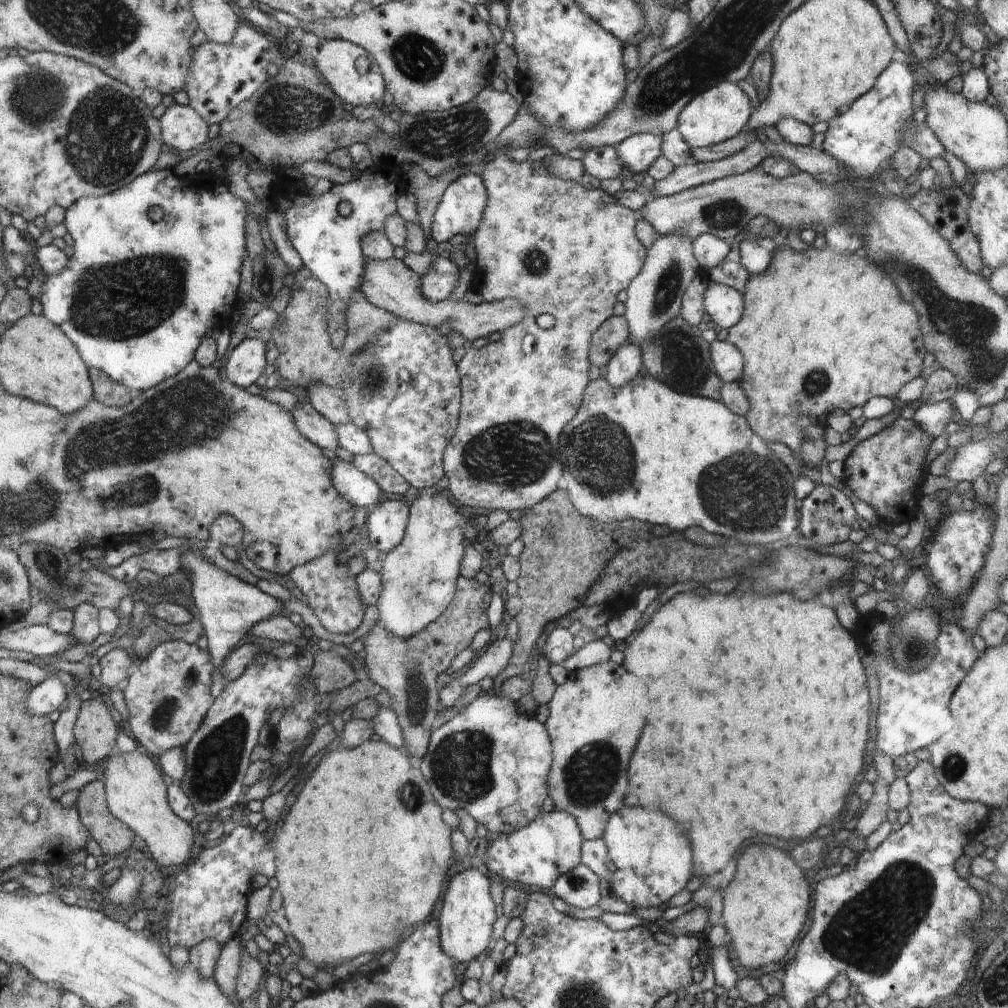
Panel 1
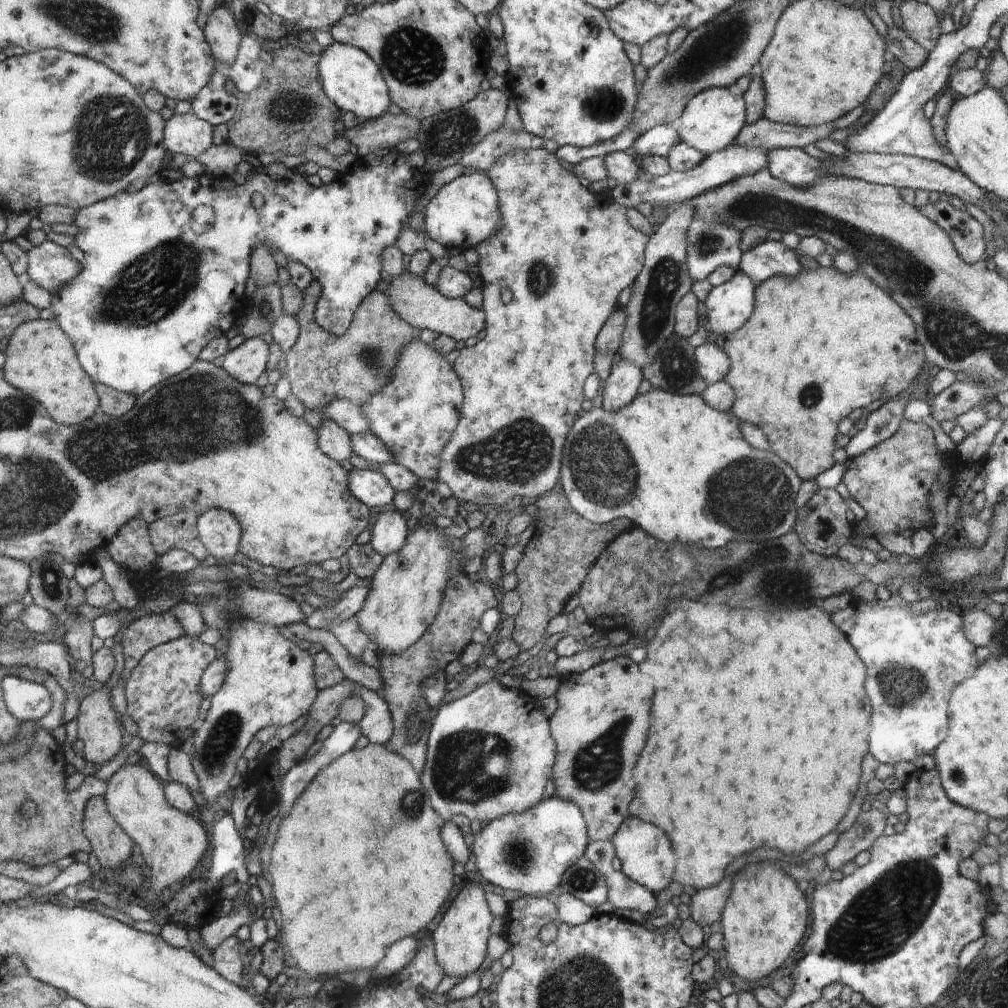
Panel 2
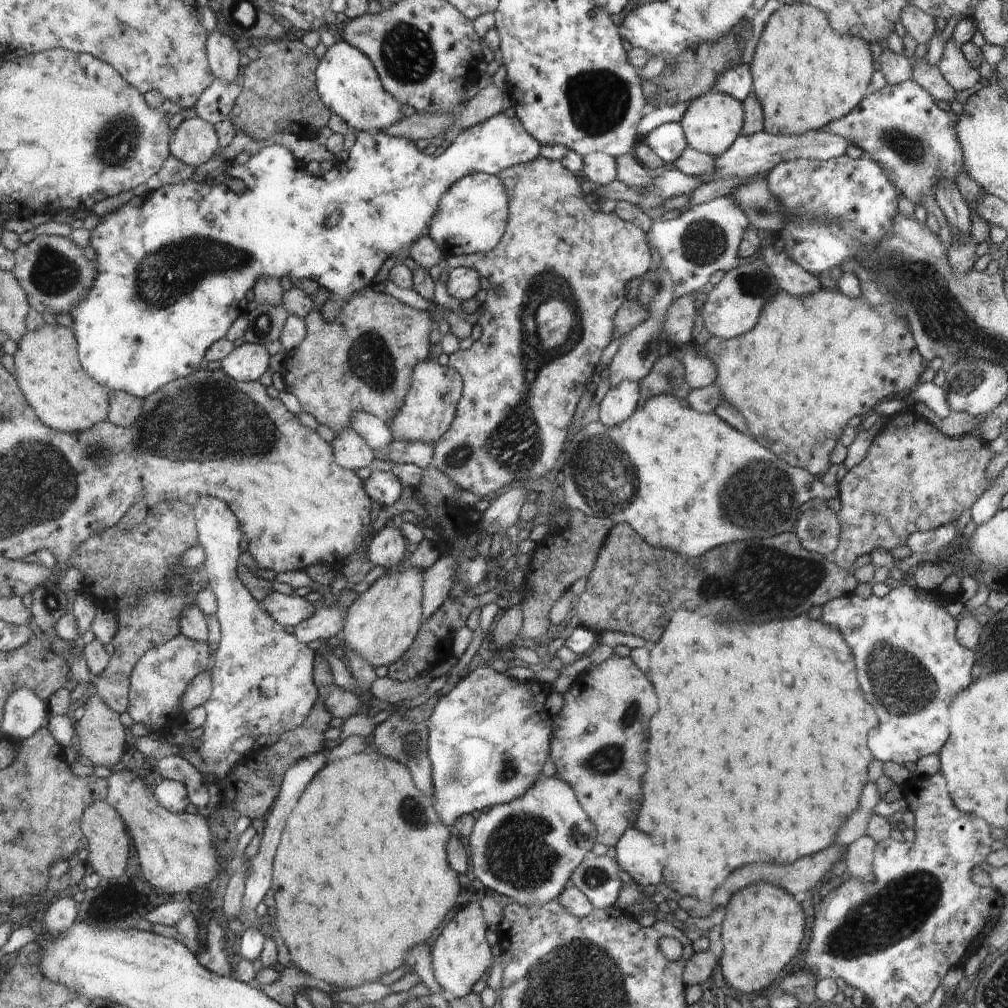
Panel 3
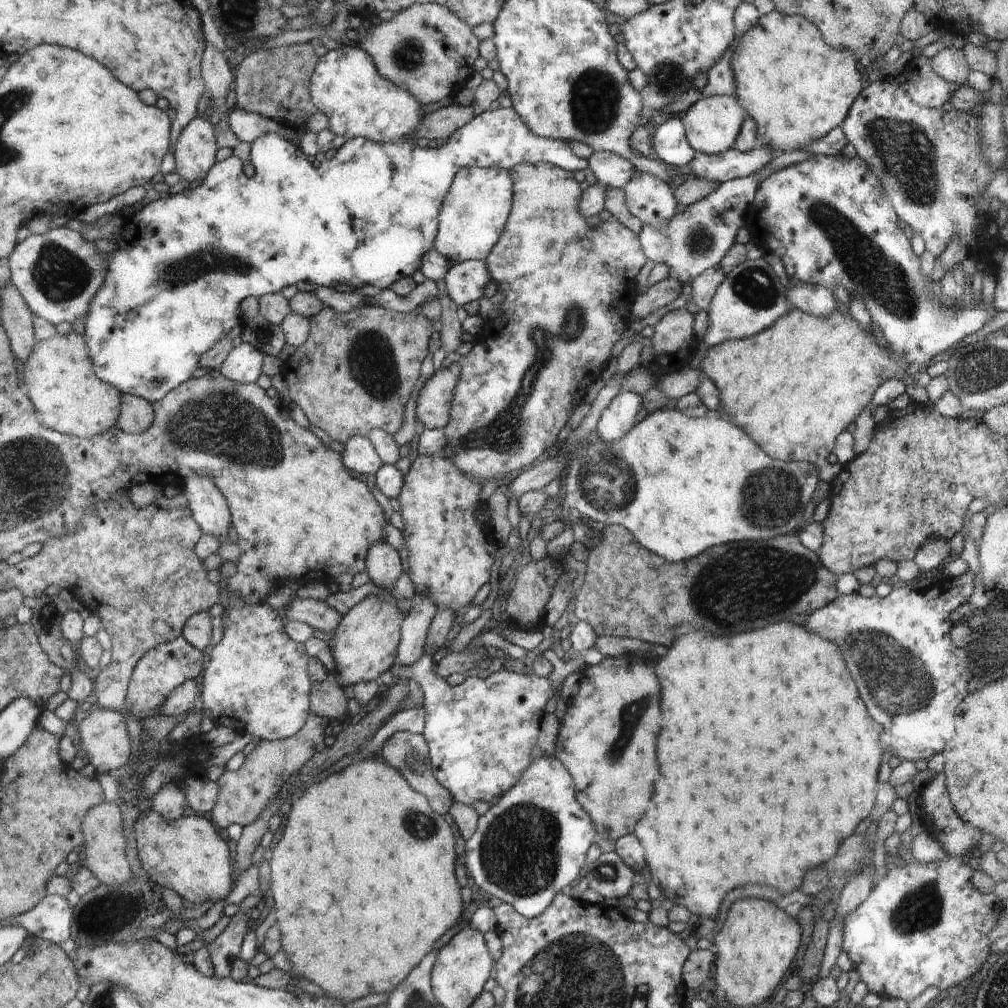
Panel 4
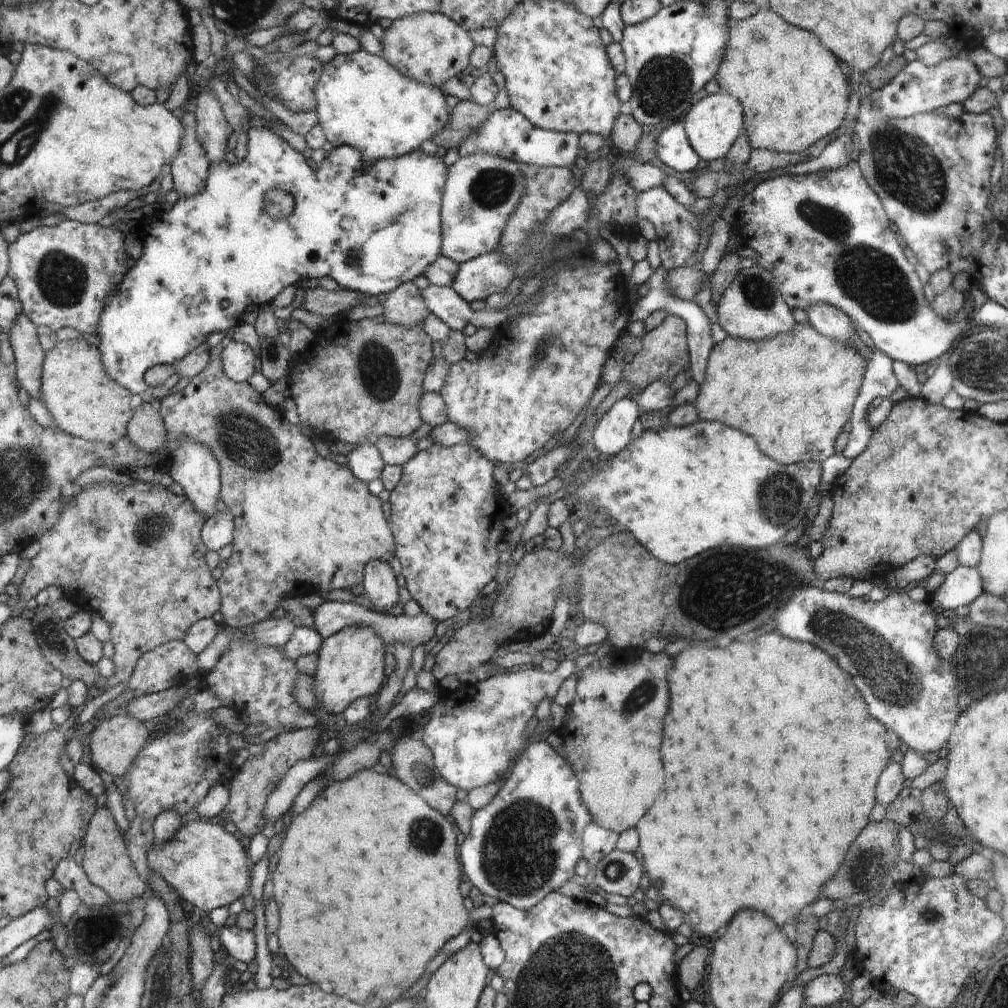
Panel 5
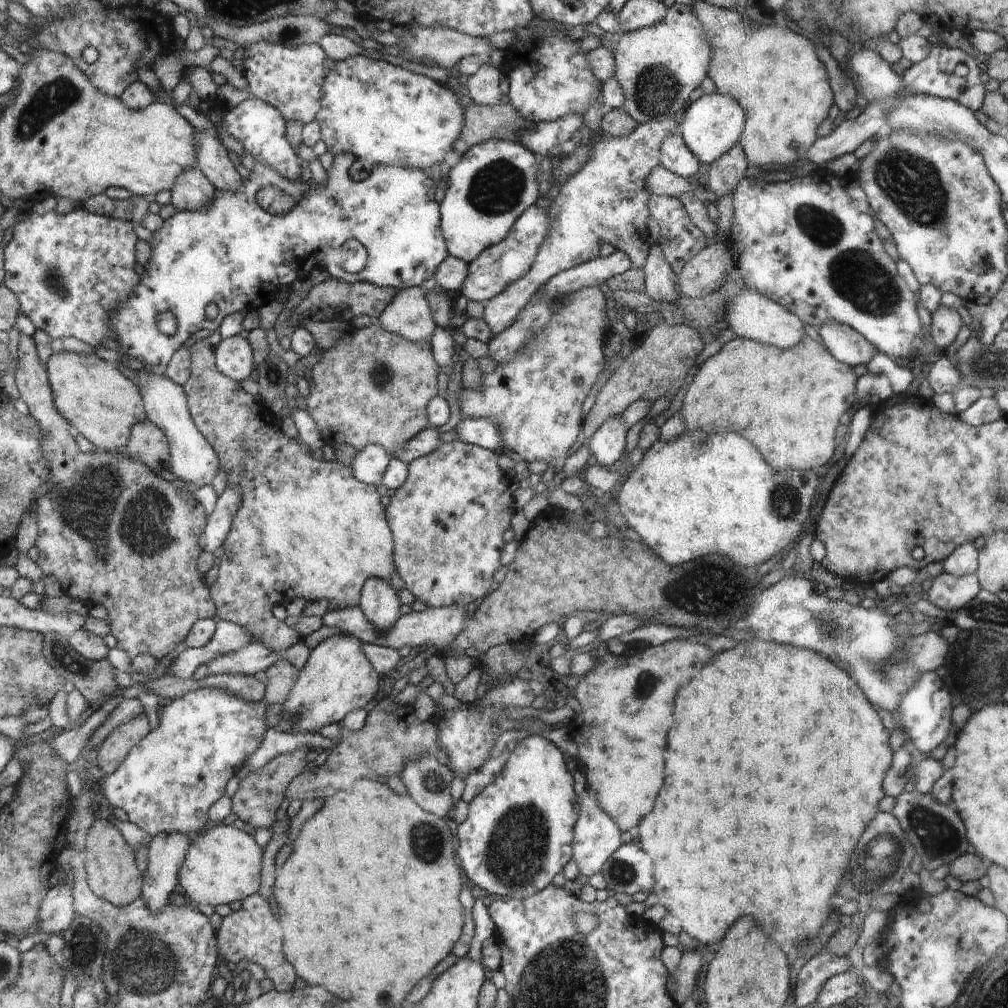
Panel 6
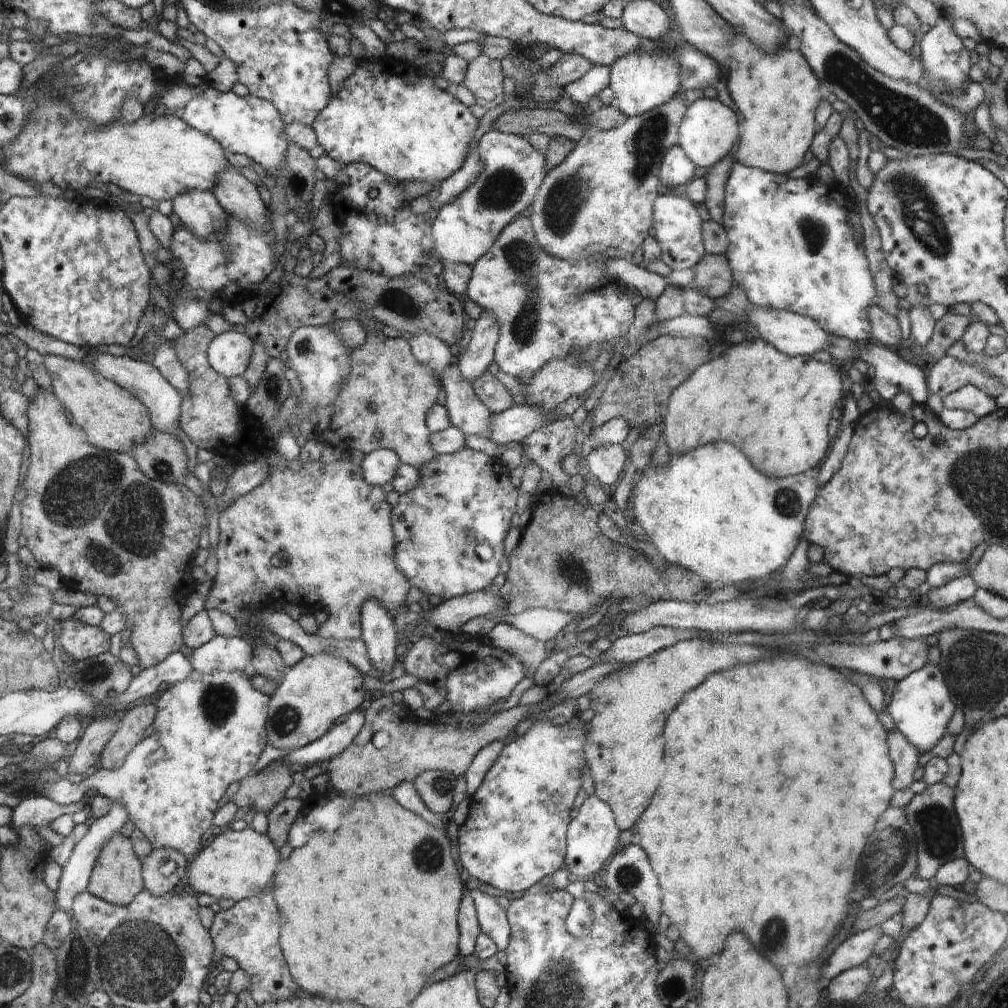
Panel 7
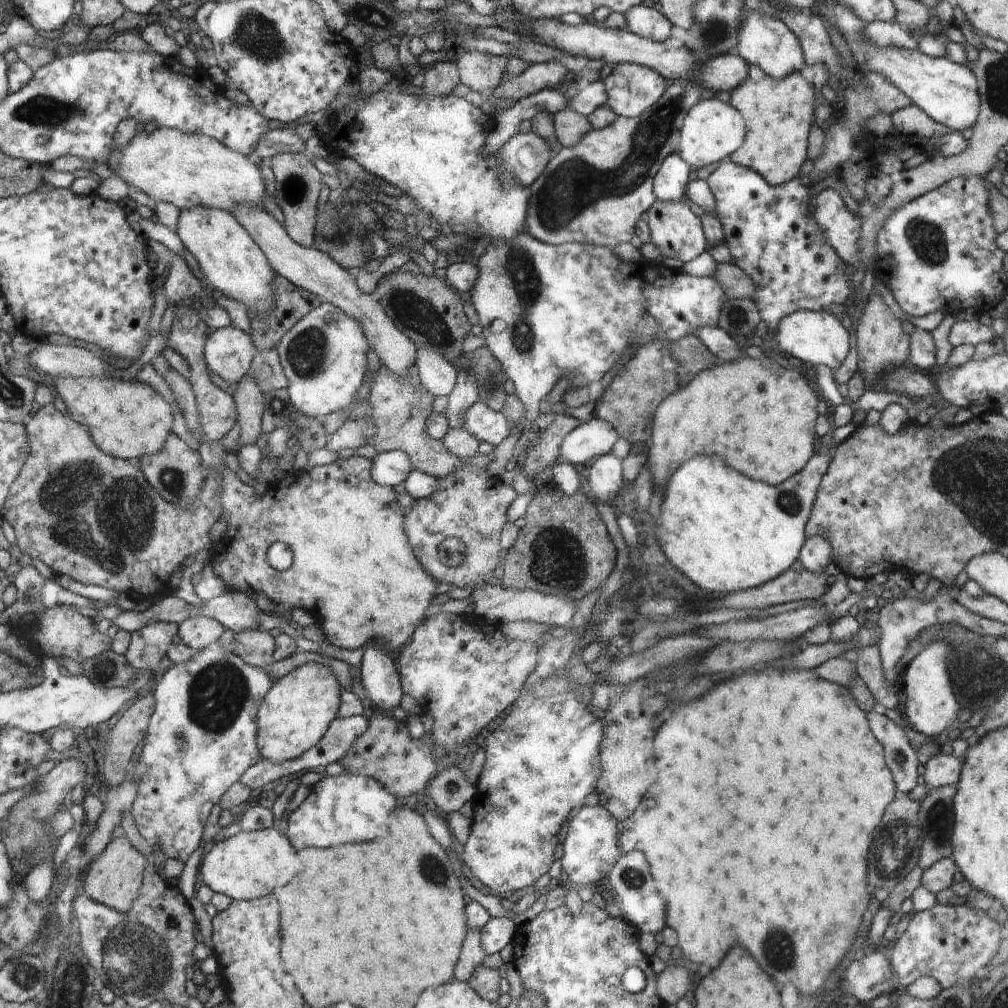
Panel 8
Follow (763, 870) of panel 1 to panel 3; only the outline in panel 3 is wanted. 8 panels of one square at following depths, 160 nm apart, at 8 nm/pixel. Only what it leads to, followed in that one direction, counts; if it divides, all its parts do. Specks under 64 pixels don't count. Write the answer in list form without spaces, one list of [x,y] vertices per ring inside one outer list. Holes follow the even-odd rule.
[[[752,884],[736,892],[726,906],[721,933],[724,954],[720,963],[728,985],[742,994],[754,994],[768,988],[798,952],[804,928],[802,906],[784,888],[774,884]]]

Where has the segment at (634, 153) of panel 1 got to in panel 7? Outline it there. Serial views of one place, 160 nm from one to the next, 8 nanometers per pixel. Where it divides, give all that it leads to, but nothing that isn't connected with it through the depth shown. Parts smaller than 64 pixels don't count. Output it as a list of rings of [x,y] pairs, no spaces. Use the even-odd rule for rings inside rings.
[[[678,144],[668,149],[663,158],[662,168],[659,170],[661,192],[678,194],[678,190],[692,180],[694,170],[696,170],[695,163],[688,158],[683,147]]]

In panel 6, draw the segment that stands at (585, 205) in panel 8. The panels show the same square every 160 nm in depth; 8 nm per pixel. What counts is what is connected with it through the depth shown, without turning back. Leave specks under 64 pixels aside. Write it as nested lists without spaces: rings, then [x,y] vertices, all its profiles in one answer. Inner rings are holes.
[[[662,118],[639,124],[627,137],[612,137],[606,135],[592,148],[589,161],[579,171],[572,175],[565,183],[556,186],[551,206],[548,208],[551,215],[551,233],[547,234],[546,241],[539,246],[538,256],[535,258],[534,267],[524,276],[507,286],[502,293],[492,297],[484,304],[483,319],[491,328],[492,336],[507,329],[521,313],[521,310],[536,296],[552,277],[563,273],[566,269],[582,265],[599,256],[599,248],[602,244],[612,244],[615,250],[625,252],[631,260],[632,268],[642,268],[647,264],[648,248],[654,244],[650,240],[650,232],[646,228],[646,222],[650,218],[650,174],[654,172],[656,165],[661,164],[662,144],[670,133],[679,126],[679,120]]]

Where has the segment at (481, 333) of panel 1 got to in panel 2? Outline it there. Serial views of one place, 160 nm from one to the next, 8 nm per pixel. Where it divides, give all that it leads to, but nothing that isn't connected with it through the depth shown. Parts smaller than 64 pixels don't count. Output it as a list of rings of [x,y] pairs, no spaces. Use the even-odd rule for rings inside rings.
[[[407,268],[398,276],[384,279],[389,282],[384,294],[389,296],[392,308],[396,310],[401,319],[423,330],[426,335],[437,332],[455,341],[465,341],[487,328],[487,314],[482,308],[472,307],[463,298],[449,299],[440,294],[436,287],[428,285],[423,277],[415,275]]]

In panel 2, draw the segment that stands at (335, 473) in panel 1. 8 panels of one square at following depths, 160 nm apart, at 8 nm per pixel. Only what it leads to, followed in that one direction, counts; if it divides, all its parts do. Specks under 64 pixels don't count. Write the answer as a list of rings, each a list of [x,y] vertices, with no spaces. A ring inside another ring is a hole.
[[[352,469],[348,474],[351,493],[360,502],[372,508],[382,508],[393,502],[396,492],[380,473],[368,469]]]

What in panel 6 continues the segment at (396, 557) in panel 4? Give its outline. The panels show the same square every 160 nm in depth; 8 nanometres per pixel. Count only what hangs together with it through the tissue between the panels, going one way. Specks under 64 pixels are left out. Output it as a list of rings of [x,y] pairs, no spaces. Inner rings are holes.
[[[371,577],[359,596],[359,605],[367,619],[380,631],[392,628],[400,616],[400,601],[397,592],[390,583]]]

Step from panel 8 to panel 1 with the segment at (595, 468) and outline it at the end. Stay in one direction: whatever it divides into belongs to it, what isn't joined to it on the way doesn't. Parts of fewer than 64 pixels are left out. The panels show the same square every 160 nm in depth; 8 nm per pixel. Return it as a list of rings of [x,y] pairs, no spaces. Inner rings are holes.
[[[630,341],[625,342],[610,357],[606,365],[606,379],[615,387],[629,383],[638,376],[643,365],[641,346]]]

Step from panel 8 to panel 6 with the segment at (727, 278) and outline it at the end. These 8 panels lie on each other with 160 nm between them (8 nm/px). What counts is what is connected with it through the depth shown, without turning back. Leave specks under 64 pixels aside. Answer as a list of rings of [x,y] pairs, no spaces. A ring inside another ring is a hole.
[[[725,242],[704,248],[690,258],[677,275],[680,294],[684,297],[702,298],[720,290],[729,270],[735,266]]]

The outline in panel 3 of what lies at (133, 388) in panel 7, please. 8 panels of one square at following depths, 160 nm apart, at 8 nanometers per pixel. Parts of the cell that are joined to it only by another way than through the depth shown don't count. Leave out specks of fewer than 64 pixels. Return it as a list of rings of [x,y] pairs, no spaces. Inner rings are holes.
[[[210,495],[200,496],[194,511],[198,520],[199,544],[205,554],[202,576],[216,597],[217,611],[214,615],[218,619],[221,632],[218,649],[210,665],[212,692],[210,698],[202,705],[207,717],[203,724],[201,743],[197,749],[208,770],[214,772],[211,761],[226,758],[226,752],[238,738],[281,735],[298,728],[309,716],[322,691],[315,685],[314,679],[314,660],[318,653],[310,649],[307,644],[301,643],[295,635],[288,634],[284,629],[285,626],[276,622],[271,614],[264,610],[260,601],[244,586],[244,582],[238,580],[236,566],[240,554],[242,524],[238,524],[236,515],[232,514],[232,510],[225,502]]]

